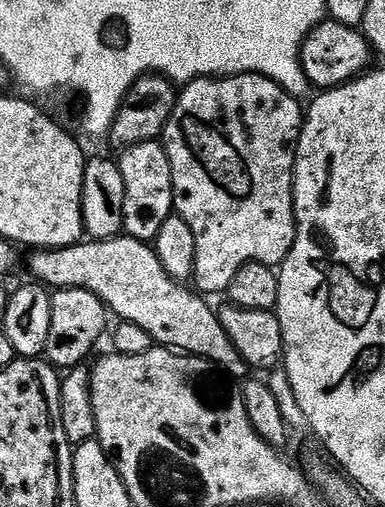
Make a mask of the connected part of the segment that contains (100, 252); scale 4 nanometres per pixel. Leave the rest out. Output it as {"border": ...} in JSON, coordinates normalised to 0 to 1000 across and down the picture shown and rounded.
{"border":[[[304,467],[299,471],[252,471],[247,475],[210,475],[195,479],[190,487],[140,487],[132,491],[94,491],[81,497],[83,503],[73,511],[73,527],[83,533],[86,552],[101,554],[112,564],[127,570],[153,570],[158,566],[200,566],[203,570],[223,570],[234,578],[244,578],[270,600],[281,604],[283,615],[294,623],[314,621],[309,627],[325,637],[345,637],[348,641],[369,641],[369,649],[379,649],[379,657],[390,657],[397,679],[413,680],[426,688],[465,688],[475,698],[509,700],[517,708],[543,708],[548,716],[579,728],[584,734],[600,736],[605,742],[621,744],[631,732],[639,732],[639,718],[623,706],[613,684],[597,673],[597,665],[587,657],[587,649],[577,649],[571,639],[571,623],[556,611],[538,588],[527,580],[512,578],[496,564],[481,562],[470,552],[455,550],[421,523],[421,515],[405,503],[403,485],[371,479],[366,471],[335,471],[330,467]]]}

